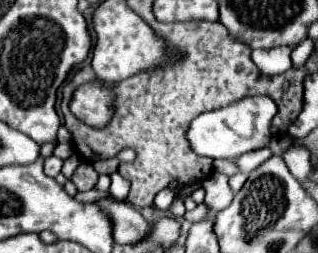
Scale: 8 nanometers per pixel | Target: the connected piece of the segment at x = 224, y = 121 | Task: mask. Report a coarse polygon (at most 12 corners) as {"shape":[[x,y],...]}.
{"shape":[[267,95],[201,113],[187,139],[197,155],[237,159],[269,145]]}

